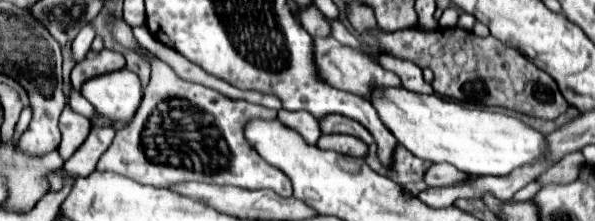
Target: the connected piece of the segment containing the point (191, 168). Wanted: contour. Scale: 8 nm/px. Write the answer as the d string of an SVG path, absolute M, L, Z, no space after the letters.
M109 17L107 29L111 31L113 39L119 45L123 45L125 49L139 51L149 61L151 81L145 87L143 105L139 107L139 113L135 113L133 121L127 123L125 129L117 131L113 143L101 155L101 159L97 163L97 171L113 171L113 173L129 177L137 183L145 183L145 185L153 185L153 187L167 187L167 189L177 183L201 181L201 183L215 183L215 185L235 185L235 187L243 187L243 189L273 189L275 193L279 193L283 197L293 195L289 177L281 169L263 161L263 157L259 157L259 153L249 145L249 141L245 137L245 125L251 119L275 119L277 113L273 109L267 109L261 105L249 105L245 101L235 101L235 99L229 99L229 97L209 89L209 87L181 79L165 61L161 61L159 57L151 55L145 49L139 49L133 29L131 29L131 25L127 25L127 21L123 17Z

